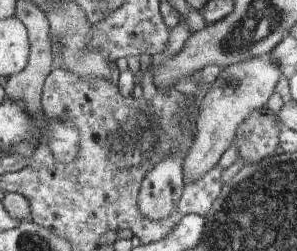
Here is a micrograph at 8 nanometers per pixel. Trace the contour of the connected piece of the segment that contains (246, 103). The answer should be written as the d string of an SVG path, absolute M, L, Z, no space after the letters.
M268 54L248 59L244 63L236 63L220 70L210 89L200 100L192 135L192 147L189 147L184 158L184 185L191 186L203 179L204 175L214 170L218 159L230 145L234 143L238 125L248 115L266 106L266 101L274 93L274 85L281 78L280 68Z

